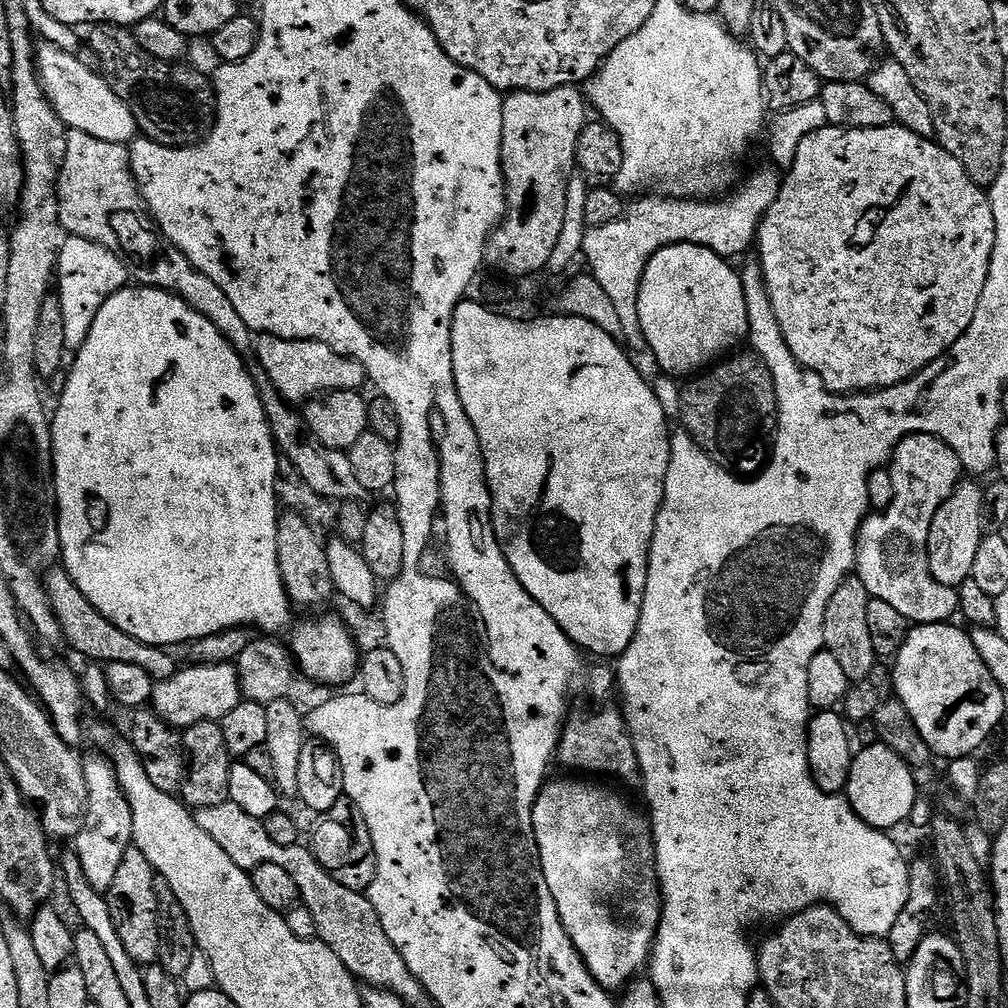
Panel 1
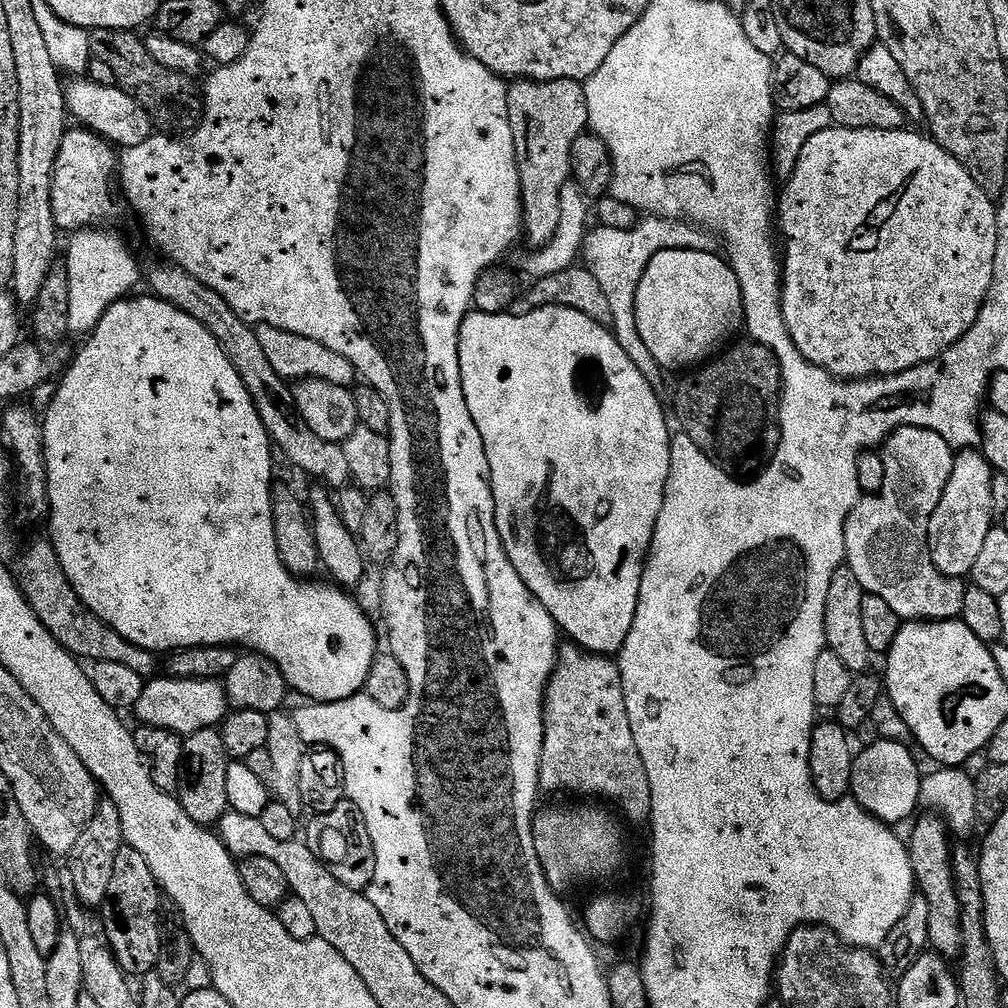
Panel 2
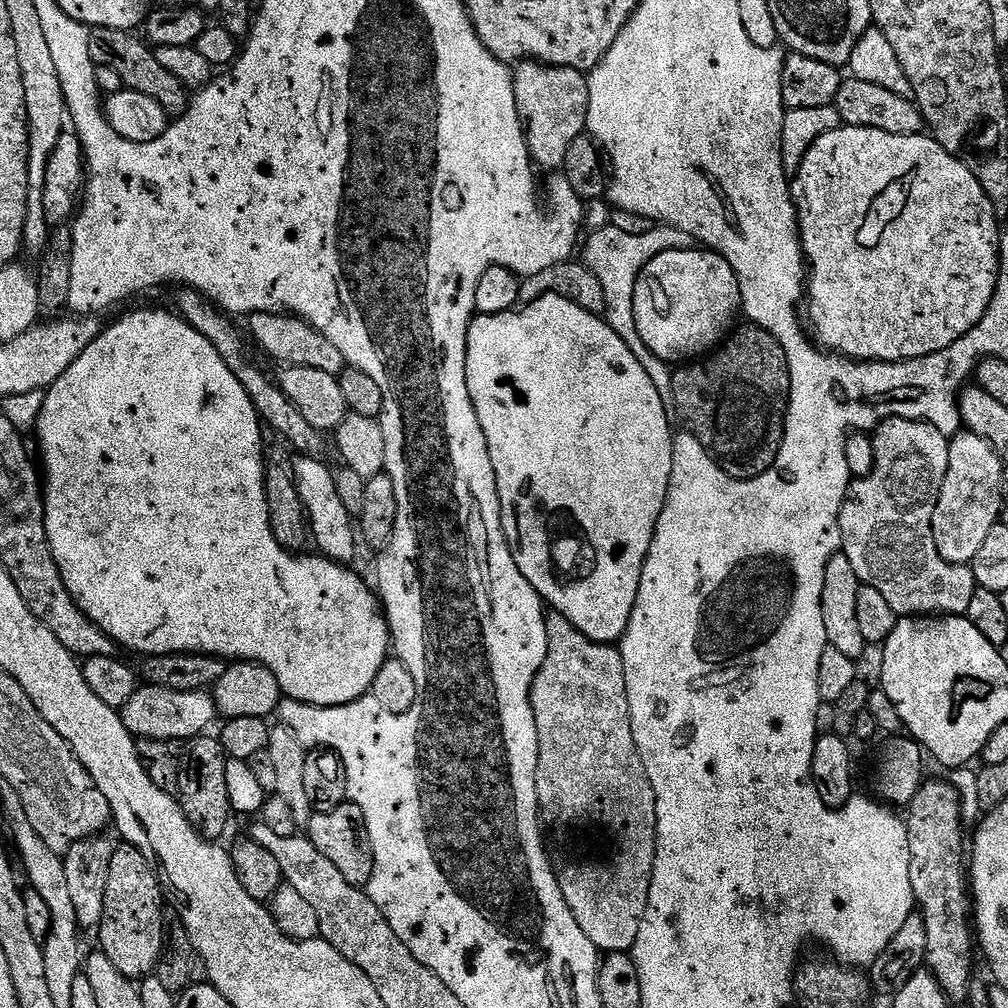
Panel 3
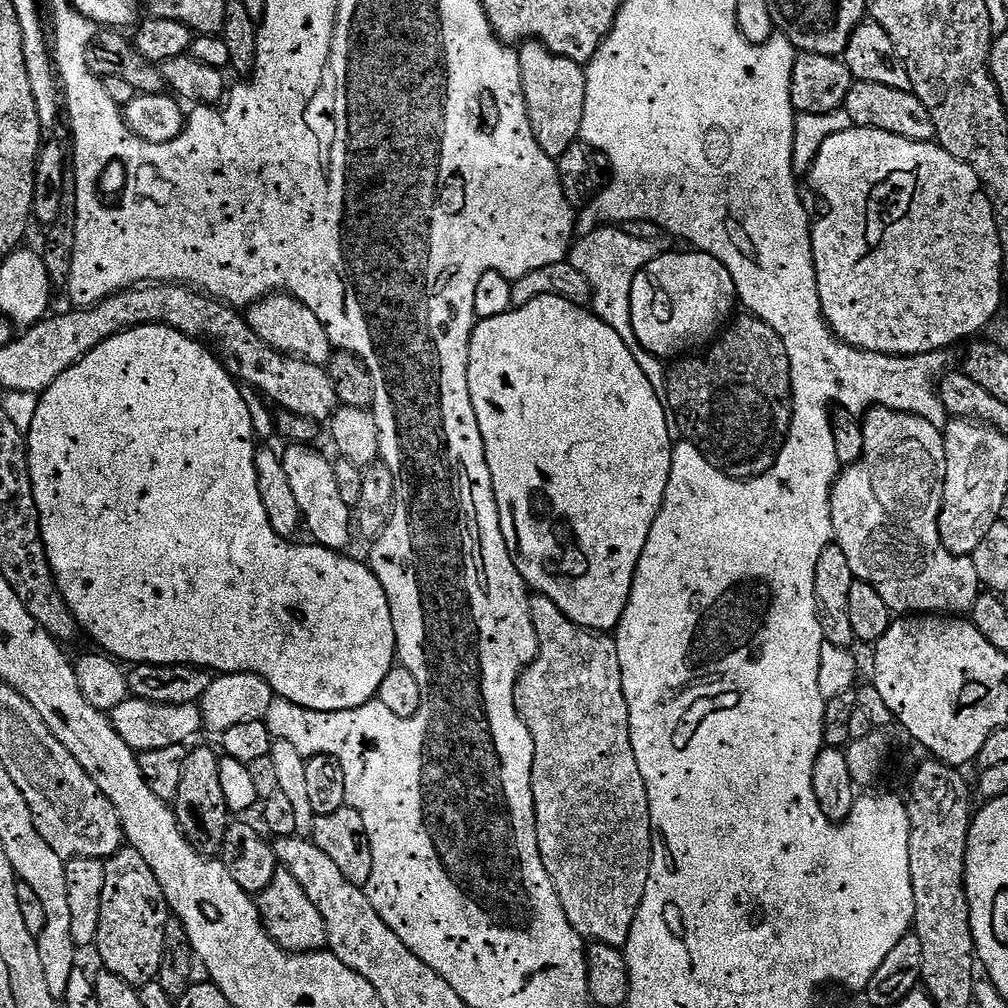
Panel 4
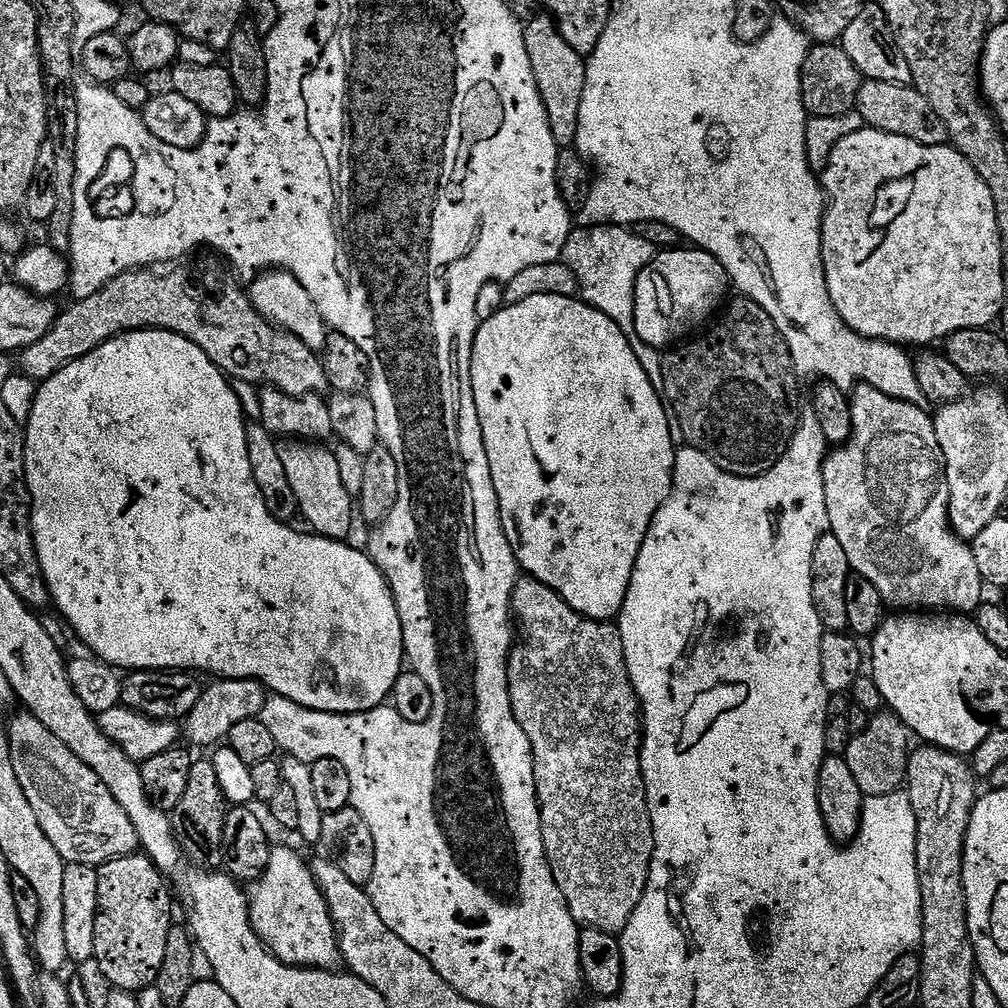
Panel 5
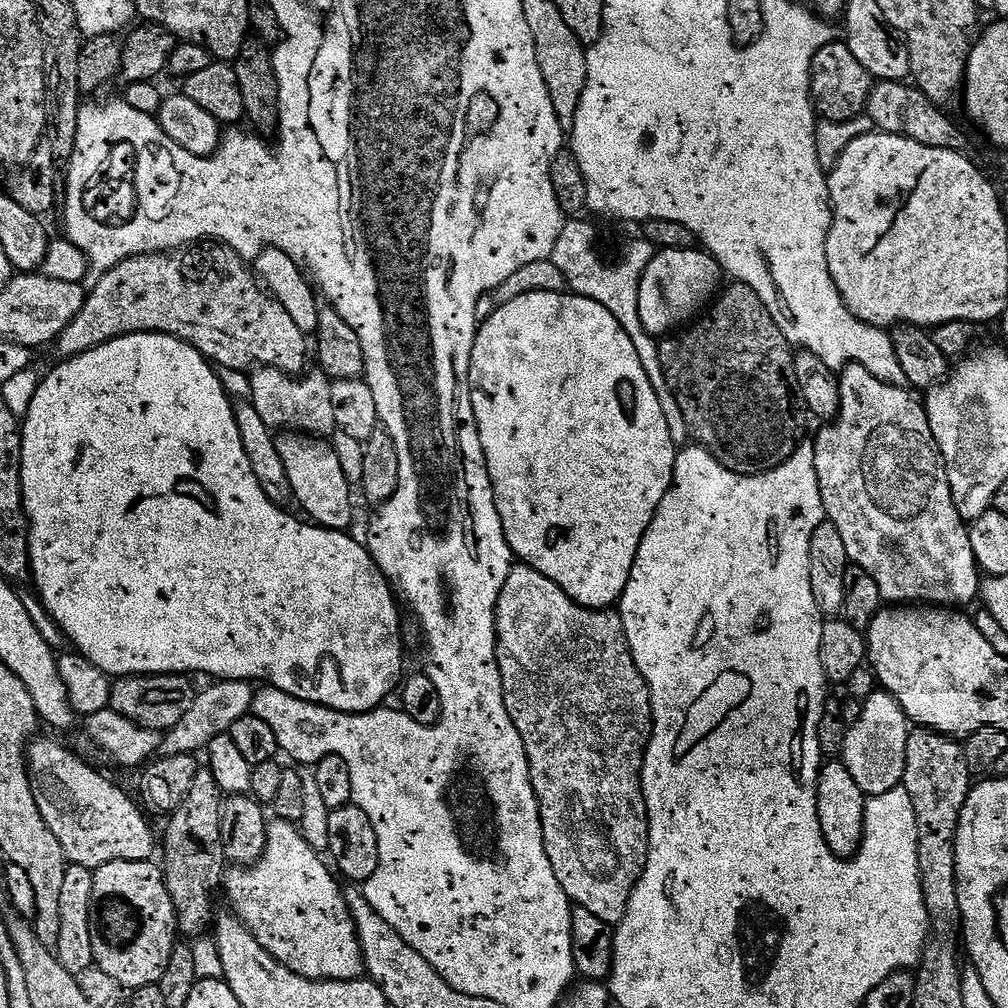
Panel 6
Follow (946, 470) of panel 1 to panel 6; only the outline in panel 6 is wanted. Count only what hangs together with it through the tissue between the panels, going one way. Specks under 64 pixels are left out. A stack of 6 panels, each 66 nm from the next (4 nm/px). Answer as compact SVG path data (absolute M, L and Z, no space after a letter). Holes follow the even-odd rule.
M849 364L839 373L838 381L840 383L840 412L834 422L821 427L824 429L814 437L816 446L814 470L818 474L827 523L838 526L838 534L842 534L842 543L846 545L849 561L855 567L866 570L866 574L870 574L870 578L878 582L881 601L891 602L896 606L964 606L960 604L968 604L972 599L975 601L980 595L982 573L974 558L974 550L970 546L969 525L956 513L956 503L950 490L944 459L938 450L934 434L930 430L928 411L924 409L919 399L916 401L911 396L913 393L907 387L882 382L874 378L874 374L870 374L870 370L866 370L861 364Z

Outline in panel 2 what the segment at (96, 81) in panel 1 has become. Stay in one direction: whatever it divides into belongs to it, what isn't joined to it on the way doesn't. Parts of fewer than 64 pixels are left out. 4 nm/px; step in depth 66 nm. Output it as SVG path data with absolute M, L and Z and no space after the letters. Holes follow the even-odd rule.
M76 78L76 80L67 85L66 95L68 98L68 110L73 117L76 116L83 127L93 131L102 140L107 140L113 146L119 146L121 149L133 148L134 146L142 146L154 134L154 116L153 113L147 112L144 107L134 98L130 98L130 94L126 94L121 88L111 88L110 86L98 86L90 79Z

